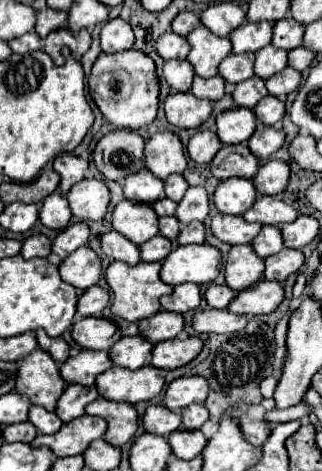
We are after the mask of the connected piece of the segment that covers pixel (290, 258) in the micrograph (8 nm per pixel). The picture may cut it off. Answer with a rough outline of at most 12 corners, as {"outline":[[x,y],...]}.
{"outline":[[301,250],[265,258],[263,278],[283,284],[303,266]]}

